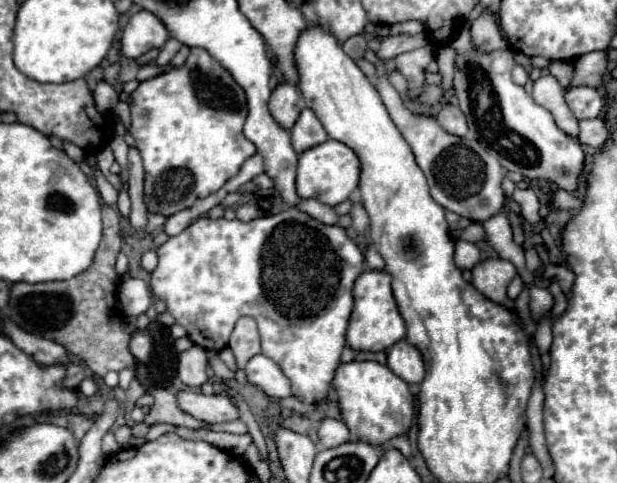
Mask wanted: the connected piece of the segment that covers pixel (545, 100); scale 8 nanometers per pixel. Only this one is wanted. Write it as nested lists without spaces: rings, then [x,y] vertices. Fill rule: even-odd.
[[[548,74],[540,76],[534,82],[532,98],[536,104],[544,106],[554,116],[554,122],[560,130],[564,130],[568,136],[578,136],[578,120],[572,116],[570,108],[566,106],[562,92],[564,88],[558,84],[558,80]]]

